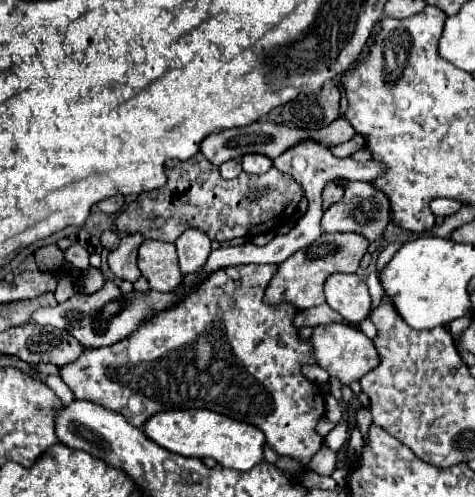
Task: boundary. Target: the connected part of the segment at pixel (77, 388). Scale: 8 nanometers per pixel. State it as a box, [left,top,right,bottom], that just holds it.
[60,264,324,472]

